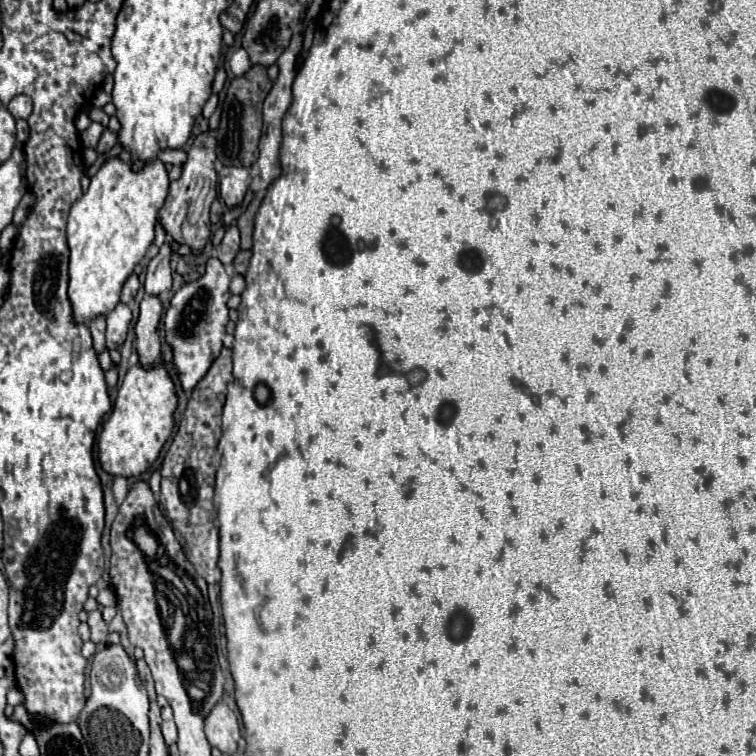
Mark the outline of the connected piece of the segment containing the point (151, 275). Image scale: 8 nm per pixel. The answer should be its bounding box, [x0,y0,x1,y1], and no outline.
[144,244,172,296]

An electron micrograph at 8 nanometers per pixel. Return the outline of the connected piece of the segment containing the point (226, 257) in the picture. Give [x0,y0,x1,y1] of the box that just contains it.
[216,226,240,264]

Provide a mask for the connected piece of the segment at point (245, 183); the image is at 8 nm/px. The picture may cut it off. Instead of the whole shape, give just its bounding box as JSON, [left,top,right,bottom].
[218,166,250,206]

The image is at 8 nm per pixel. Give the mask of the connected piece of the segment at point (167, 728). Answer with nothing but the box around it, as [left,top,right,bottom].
[162,706,176,744]

